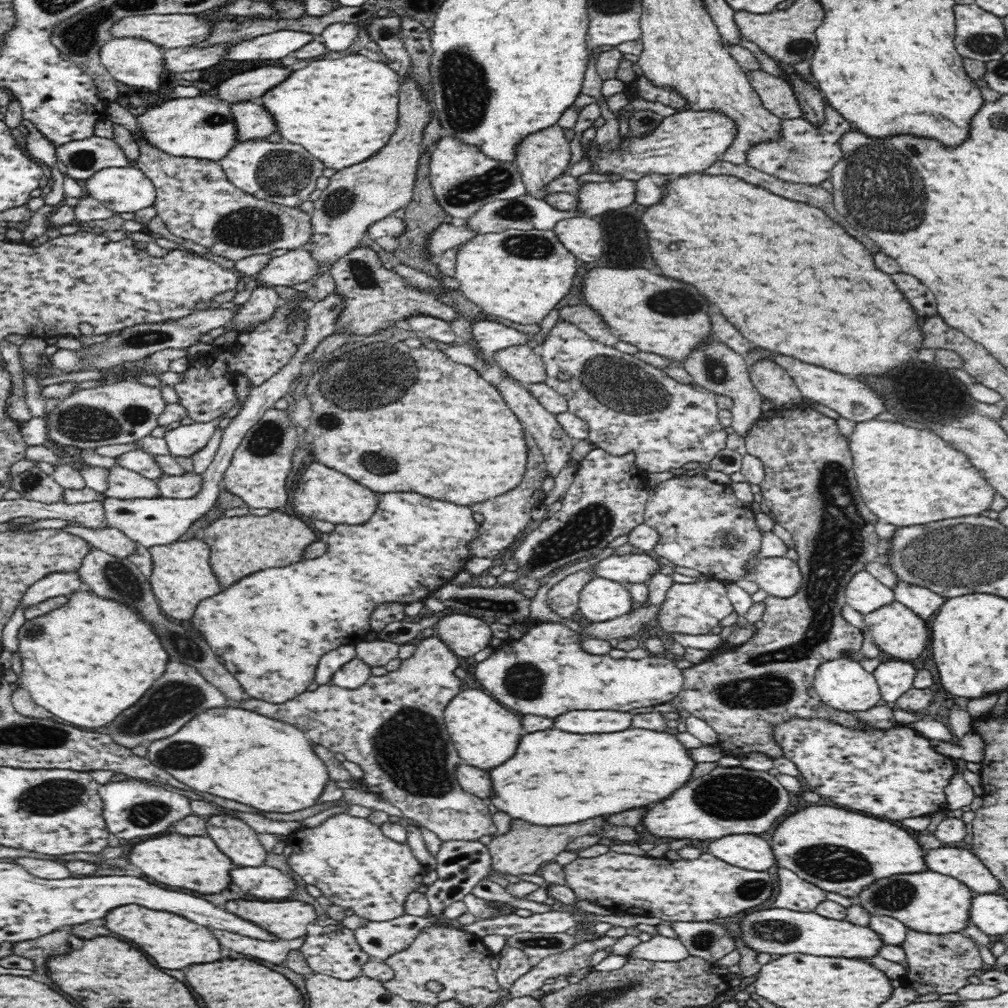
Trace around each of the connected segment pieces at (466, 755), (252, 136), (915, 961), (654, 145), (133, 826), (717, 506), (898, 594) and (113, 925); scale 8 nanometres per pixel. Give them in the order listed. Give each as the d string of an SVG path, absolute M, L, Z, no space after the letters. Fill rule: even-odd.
M480 689L460 691L446 705L443 717L452 743L464 763L480 768L480 770L496 768L496 766L504 764L508 758L512 758L516 752L516 746L522 738L520 720Z
M238 102L232 104L232 112L236 118L239 141L266 139L272 132L276 132L276 122L262 104Z
M909 930L906 940L901 945L908 964L906 974L902 977L903 986L912 986L918 996L936 993L955 994L956 990L968 984L970 976L979 977L984 968L984 961L980 957L980 944L964 932L939 936L938 934L923 934Z
M687 108L678 111L662 122L645 137L624 137L617 151L596 153L596 147L589 150L594 162L593 172L637 181L644 174L683 176L702 173L710 168L738 134L738 125L730 117L718 111L690 111Z
M127 778L123 781L100 785L98 794L103 801L102 817L109 834L125 841L160 836L171 824L193 815L190 810L191 800L164 787L144 784L139 779Z
M700 473L687 480L675 476L649 493L642 516L644 523L660 535L654 554L676 567L693 568L707 580L728 584L754 577L762 531L752 509L736 498L729 485L710 482Z
M898 581L894 587L894 595L896 601L910 608L910 610L920 619L927 621L934 617L940 607L945 603L945 599L924 587L910 585L902 581Z
M128 904L108 912L106 928L114 934L124 936L126 940L132 940L150 958L154 958L154 962L160 964L160 968L182 970L190 964L213 963L222 959L221 946L210 928L198 926L172 912L154 912L136 904Z

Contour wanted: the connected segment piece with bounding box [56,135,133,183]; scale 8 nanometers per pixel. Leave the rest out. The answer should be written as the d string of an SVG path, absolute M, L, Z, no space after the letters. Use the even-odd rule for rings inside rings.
M98 137L72 141L56 149L57 158L66 165L68 176L84 183L103 168L132 166L114 139Z

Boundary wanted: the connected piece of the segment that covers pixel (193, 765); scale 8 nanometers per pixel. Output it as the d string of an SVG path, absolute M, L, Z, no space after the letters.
M231 705L207 709L172 736L152 741L147 757L154 766L198 792L209 792L226 800L236 800L259 812L290 814L310 808L319 802L330 780L324 762L299 728Z

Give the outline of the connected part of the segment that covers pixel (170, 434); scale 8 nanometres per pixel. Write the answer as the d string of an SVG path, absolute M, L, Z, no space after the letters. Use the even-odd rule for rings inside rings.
M214 419L207 423L195 422L168 430L164 439L170 451L170 456L174 456L176 459L192 458L194 454L206 448L205 446L210 442L218 423L219 419Z

